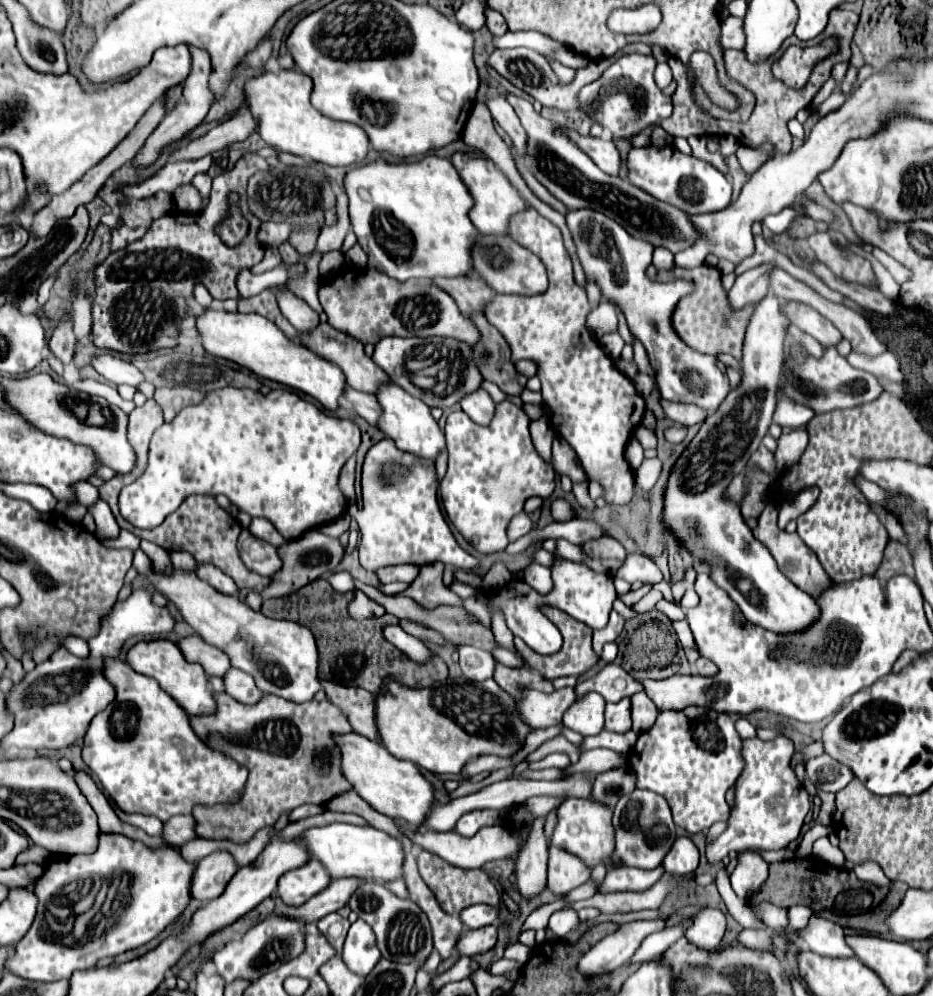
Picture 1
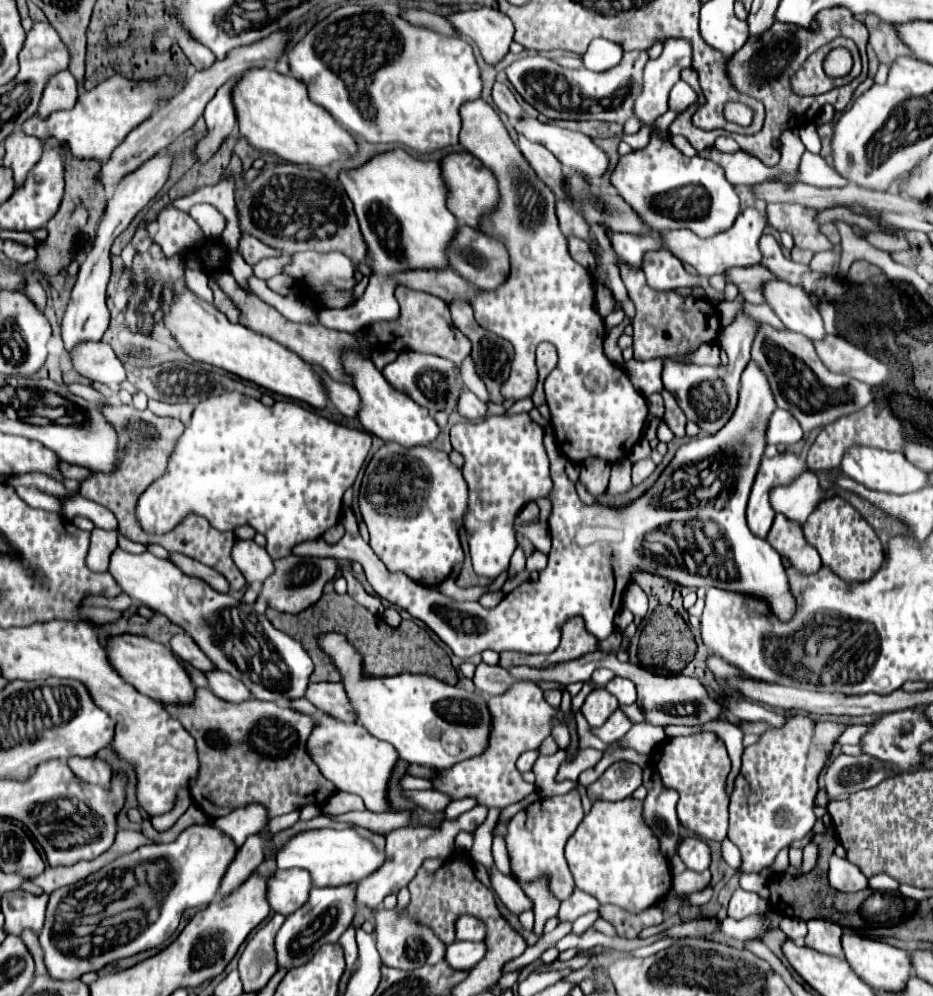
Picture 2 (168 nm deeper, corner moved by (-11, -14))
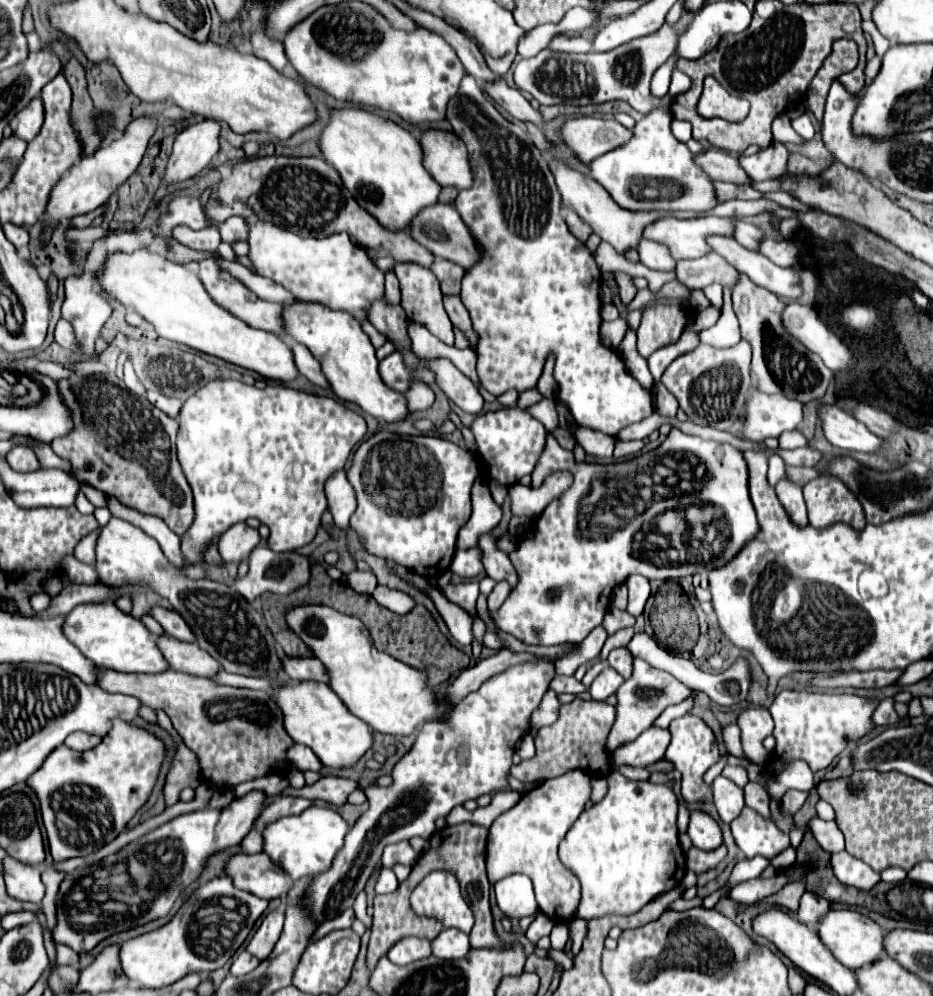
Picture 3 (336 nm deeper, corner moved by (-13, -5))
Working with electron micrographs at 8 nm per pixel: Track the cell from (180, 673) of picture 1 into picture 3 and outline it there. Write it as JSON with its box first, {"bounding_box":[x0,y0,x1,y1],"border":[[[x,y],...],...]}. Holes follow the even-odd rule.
{"bounding_box":[64,603,170,673],"border":[[[114,603],[112,605],[78,605],[72,613],[66,615],[64,633],[72,643],[98,667],[120,671],[120,673],[164,673],[170,669],[164,659],[156,639],[142,625],[140,619],[134,619],[128,613],[122,613]]]}

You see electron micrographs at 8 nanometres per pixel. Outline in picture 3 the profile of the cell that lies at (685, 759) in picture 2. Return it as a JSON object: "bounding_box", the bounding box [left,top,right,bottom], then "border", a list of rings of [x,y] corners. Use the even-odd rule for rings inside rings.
{"bounding_box":[664,713,720,803],"border":[[[686,713],[684,717],[674,719],[668,731],[672,733],[672,741],[666,749],[664,759],[682,773],[682,799],[686,803],[710,803],[714,797],[712,797],[712,787],[704,783],[704,773],[720,759],[718,741],[712,729],[700,717]]]}

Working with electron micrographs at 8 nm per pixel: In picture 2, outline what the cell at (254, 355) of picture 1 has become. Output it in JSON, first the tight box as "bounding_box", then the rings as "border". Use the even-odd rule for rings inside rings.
{"bounding_box":[158,288,328,408],"border":[[[188,288],[186,292],[176,292],[170,300],[166,300],[166,296],[160,294],[158,302],[162,310],[162,322],[166,324],[172,338],[178,342],[178,346],[192,360],[198,360],[198,362],[202,360],[206,364],[218,366],[266,390],[306,402],[314,408],[326,406],[328,402],[326,390],[320,378],[316,376],[316,372],[312,370],[312,366],[306,364],[298,354],[284,348],[282,344],[270,340],[268,336],[252,332],[242,324],[232,324],[214,304],[204,302]]]}

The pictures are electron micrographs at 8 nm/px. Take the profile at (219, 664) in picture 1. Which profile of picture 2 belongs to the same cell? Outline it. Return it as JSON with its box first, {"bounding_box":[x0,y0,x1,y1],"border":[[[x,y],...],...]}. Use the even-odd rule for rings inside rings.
{"bounding_box":[170,634,212,672],"border":[[[174,634],[170,638],[170,648],[176,656],[180,656],[182,660],[190,662],[194,668],[206,672],[212,668],[212,662],[206,658],[206,654],[196,646],[196,642],[188,636],[188,634]]]}

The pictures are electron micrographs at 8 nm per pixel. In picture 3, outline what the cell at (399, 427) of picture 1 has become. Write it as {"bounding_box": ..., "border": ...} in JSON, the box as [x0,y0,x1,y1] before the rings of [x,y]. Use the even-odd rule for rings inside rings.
{"bounding_box":[288,303,410,423],"border":[[[304,303],[288,307],[288,337],[306,345],[320,361],[324,375],[332,385],[332,391],[342,399],[356,403],[364,413],[384,423],[404,421],[410,415],[408,401],[402,393],[384,385],[378,373],[378,359],[368,335],[360,323],[346,311],[332,311],[318,303]]]}

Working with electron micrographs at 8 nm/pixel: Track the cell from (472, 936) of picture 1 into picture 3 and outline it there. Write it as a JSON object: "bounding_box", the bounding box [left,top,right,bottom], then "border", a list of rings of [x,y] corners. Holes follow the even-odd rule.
{"bounding_box":[432,929,470,959],"border":[[[444,929],[432,941],[432,955],[440,959],[462,959],[470,951],[470,937],[460,929]]]}

